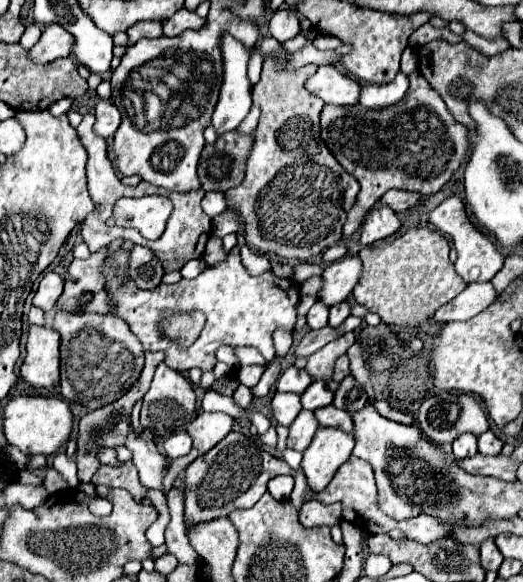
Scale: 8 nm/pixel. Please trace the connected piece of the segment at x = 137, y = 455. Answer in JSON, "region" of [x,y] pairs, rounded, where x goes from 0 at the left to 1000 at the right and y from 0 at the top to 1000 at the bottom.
{"region":[[[249,737],[241,768],[252,775],[252,792],[264,802],[264,816],[268,816],[268,830],[283,840],[302,840],[310,844],[310,823],[321,802],[321,789],[298,771],[298,765],[291,758],[279,758],[275,751],[260,747],[256,737]]]}

